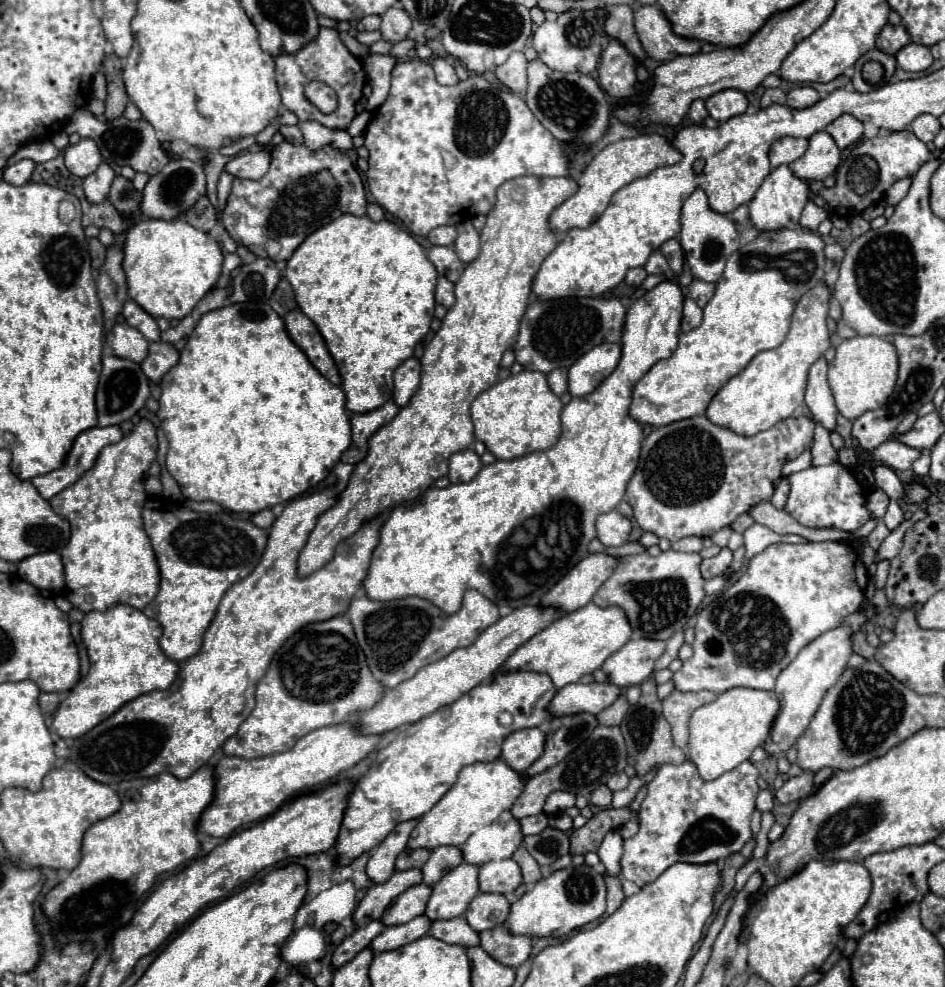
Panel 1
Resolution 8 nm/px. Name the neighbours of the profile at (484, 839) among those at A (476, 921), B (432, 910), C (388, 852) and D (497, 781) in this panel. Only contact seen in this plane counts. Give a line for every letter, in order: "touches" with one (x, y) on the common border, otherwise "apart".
A: apart
B: touches (470, 864)
C: apart
D: touches (484, 826)

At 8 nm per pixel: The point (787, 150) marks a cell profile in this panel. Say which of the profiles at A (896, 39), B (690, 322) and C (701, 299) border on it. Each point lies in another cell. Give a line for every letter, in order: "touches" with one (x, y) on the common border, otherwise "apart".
A: apart
B: apart
C: apart

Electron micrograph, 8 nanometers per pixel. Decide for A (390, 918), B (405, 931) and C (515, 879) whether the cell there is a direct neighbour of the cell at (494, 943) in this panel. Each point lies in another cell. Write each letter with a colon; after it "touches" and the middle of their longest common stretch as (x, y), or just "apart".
A: apart
B: apart
C: apart

